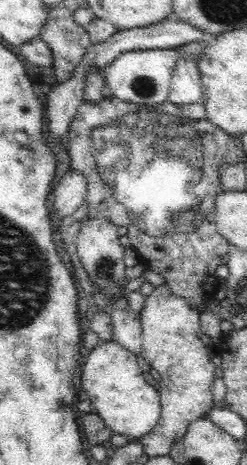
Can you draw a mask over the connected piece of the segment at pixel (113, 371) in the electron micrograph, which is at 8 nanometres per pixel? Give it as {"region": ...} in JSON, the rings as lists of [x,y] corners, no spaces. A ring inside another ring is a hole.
{"region":[[[104,342],[86,357],[82,369],[82,388],[100,420],[110,432],[120,434],[129,442],[138,442],[157,426],[161,403],[159,391],[146,382],[136,356],[116,342]]]}

